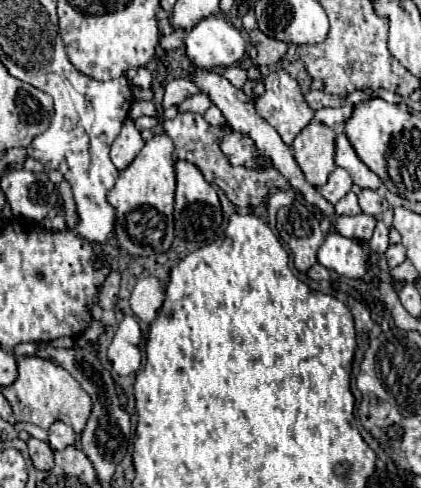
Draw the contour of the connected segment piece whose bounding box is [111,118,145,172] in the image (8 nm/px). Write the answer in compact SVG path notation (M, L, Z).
M125 120L123 122L123 128L119 132L119 136L115 138L115 142L111 144L111 162L115 164L115 168L121 172L125 170L133 158L139 154L139 150L143 148L143 140L141 140L141 134L139 130L135 128L133 120Z

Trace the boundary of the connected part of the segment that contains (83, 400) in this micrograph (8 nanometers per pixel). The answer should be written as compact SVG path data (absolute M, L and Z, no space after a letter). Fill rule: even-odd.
M23 356L17 360L17 368L19 368L17 382L1 390L1 394L7 398L7 402L13 408L15 420L35 424L43 430L47 430L53 422L61 420L69 424L75 430L75 434L81 434L91 414L93 402L91 396L79 386L79 382L65 368L53 364L51 360Z

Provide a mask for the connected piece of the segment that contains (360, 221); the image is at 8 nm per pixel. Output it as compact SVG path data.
M361 212L357 216L337 216L333 226L335 226L335 232L339 232L341 236L347 236L357 242L369 242L375 230L375 222L377 220L373 216L367 216Z

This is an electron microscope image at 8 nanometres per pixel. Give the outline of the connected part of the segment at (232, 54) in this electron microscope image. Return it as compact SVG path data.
M207 16L191 28L185 38L187 56L199 68L233 66L245 56L245 40L241 32L223 16Z

